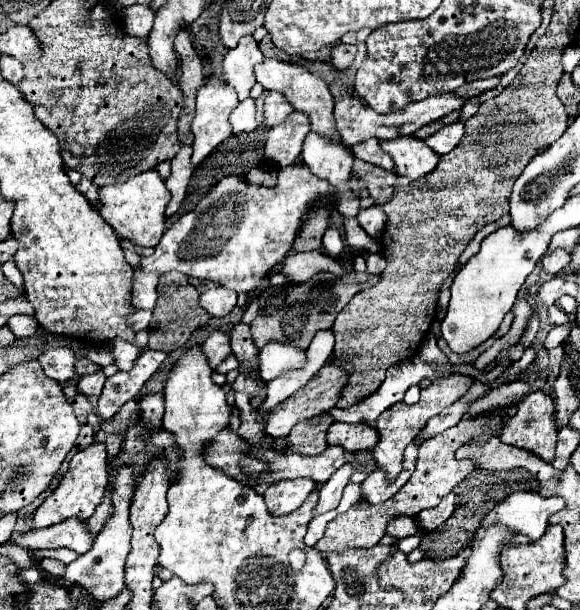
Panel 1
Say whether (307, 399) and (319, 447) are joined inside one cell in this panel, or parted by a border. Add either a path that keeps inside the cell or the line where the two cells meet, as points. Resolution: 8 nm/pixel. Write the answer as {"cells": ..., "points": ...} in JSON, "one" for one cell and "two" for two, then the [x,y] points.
{"cells":"two","points":[[287,437],[296,424],[328,413]]}

